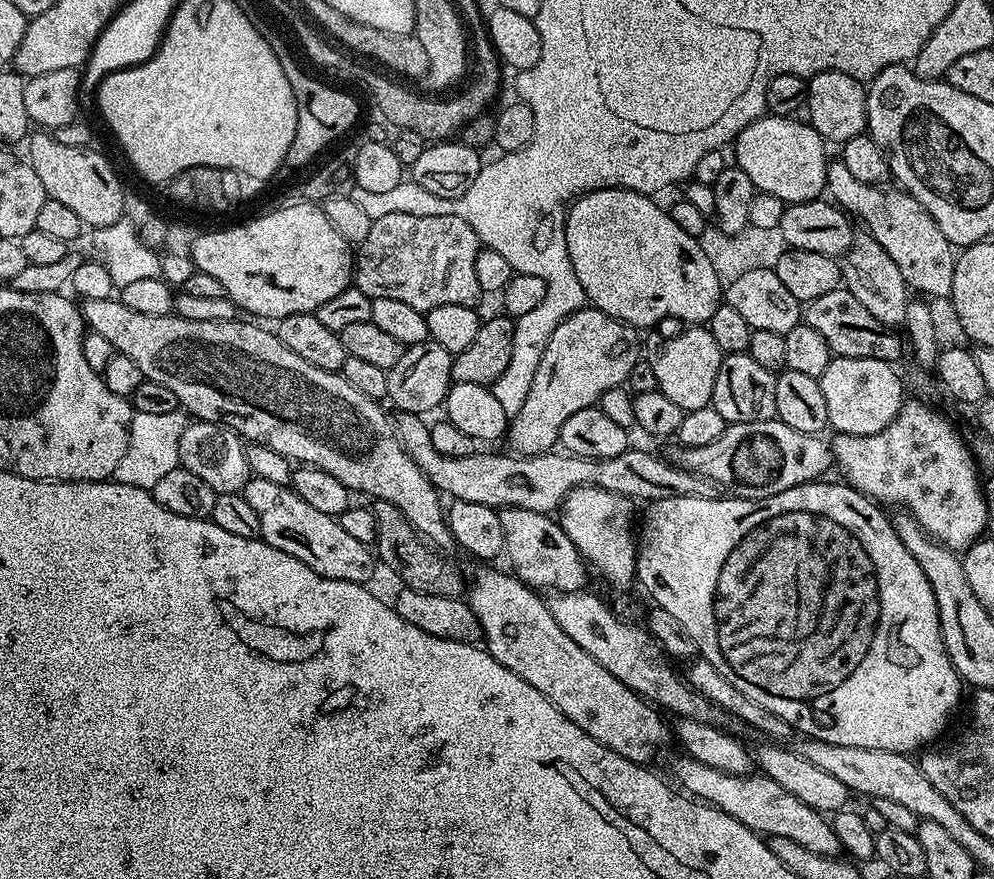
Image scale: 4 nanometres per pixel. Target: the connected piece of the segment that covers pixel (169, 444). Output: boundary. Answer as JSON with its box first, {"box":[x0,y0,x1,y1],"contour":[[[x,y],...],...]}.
{"box":[111,410,186,490],"contour":[[[180,410],[170,414],[142,414],[133,411],[131,415],[132,421],[126,424],[126,443],[111,479],[117,484],[150,490],[165,474],[170,474],[170,470],[179,465],[180,443],[186,427],[186,416]]]}

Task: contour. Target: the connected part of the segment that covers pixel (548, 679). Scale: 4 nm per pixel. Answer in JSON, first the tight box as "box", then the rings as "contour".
{"box":[466,566,670,765],"contour":[[[480,566],[476,577],[473,580],[471,577],[471,588],[466,596],[468,605],[472,607],[480,623],[483,647],[494,659],[502,662],[506,670],[514,670],[518,678],[530,682],[534,690],[538,690],[550,703],[558,706],[558,710],[562,710],[562,714],[566,714],[566,718],[570,718],[574,726],[586,730],[590,738],[622,754],[622,758],[633,760],[636,764],[647,765],[648,759],[667,742],[668,736],[670,740],[670,728],[669,725],[668,728],[664,725],[663,718],[659,716],[661,713],[641,696],[634,694],[634,690],[622,686],[622,682],[618,682],[618,678],[614,678],[610,670],[594,662],[594,658],[590,658],[590,654],[582,650],[582,646],[577,646],[563,632],[562,626],[554,622],[547,603],[543,599],[539,600],[536,597],[539,595],[533,589],[524,584],[511,571],[499,572],[498,569],[492,567],[496,566]]]}

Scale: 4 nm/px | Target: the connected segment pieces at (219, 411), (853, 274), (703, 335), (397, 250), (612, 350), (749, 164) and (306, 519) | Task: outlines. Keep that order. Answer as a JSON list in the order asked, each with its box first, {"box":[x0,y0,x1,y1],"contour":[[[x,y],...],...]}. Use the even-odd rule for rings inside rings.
[{"box":[82,298,454,550],"contour":[[[94,298],[83,301],[82,315],[85,325],[91,331],[102,334],[102,338],[107,338],[110,346],[114,346],[116,353],[126,354],[126,358],[133,360],[138,365],[138,370],[142,370],[146,380],[162,382],[162,386],[169,388],[173,392],[174,398],[178,398],[180,408],[188,414],[193,412],[193,417],[196,420],[205,420],[211,424],[223,424],[225,428],[231,428],[237,436],[245,441],[270,446],[270,450],[278,450],[278,454],[288,457],[289,461],[303,462],[305,465],[326,470],[326,474],[334,474],[334,478],[338,478],[338,482],[342,482],[353,493],[365,492],[368,498],[372,500],[385,500],[394,506],[398,506],[398,510],[402,510],[402,514],[410,522],[410,526],[414,526],[414,530],[419,532],[429,545],[440,550],[448,550],[444,548],[453,547],[454,541],[448,529],[446,508],[443,503],[440,505],[441,493],[437,492],[435,486],[430,482],[430,478],[426,478],[426,474],[422,474],[422,470],[418,470],[418,466],[412,461],[410,454],[400,445],[400,440],[396,436],[393,417],[387,416],[380,409],[381,405],[377,401],[366,398],[366,394],[362,394],[359,390],[354,390],[354,386],[350,386],[350,382],[346,382],[346,378],[339,372],[318,370],[318,366],[310,366],[310,362],[298,358],[298,354],[292,353],[291,350],[286,350],[286,346],[282,346],[282,342],[276,337],[275,331],[268,329],[267,332],[266,329],[259,328],[256,325],[259,323],[249,322],[244,318],[227,320],[226,322],[190,322],[175,314],[154,318],[150,314],[138,314],[138,310],[130,310],[130,306],[123,304],[119,298]]]},{"box":[841,233,910,328],"contour":[[[859,233],[841,263],[843,285],[880,322],[898,328],[904,323],[910,290],[890,254],[868,233]]]},{"box":[646,326,722,413],"contour":[[[688,326],[677,336],[660,340],[652,349],[647,349],[646,359],[650,370],[658,378],[658,391],[666,394],[685,413],[702,410],[711,405],[714,394],[714,378],[718,378],[722,353],[714,334],[707,326]]]},{"box":[353,214,483,313],"contour":[[[384,214],[374,220],[366,238],[358,245],[354,258],[353,283],[372,300],[397,299],[414,310],[428,313],[442,305],[475,307],[483,292],[475,275],[475,259],[482,245],[473,227],[460,215]]]},{"box":[506,306,642,456],"contour":[[[585,306],[568,316],[550,334],[542,362],[534,370],[534,382],[526,402],[516,416],[511,417],[506,440],[512,443],[511,451],[521,456],[540,456],[557,447],[562,422],[578,410],[599,405],[606,390],[627,385],[630,370],[642,359],[637,329],[610,318],[602,310]]]},{"box":[734,114,830,206],"contour":[[[765,114],[737,134],[734,147],[735,167],[746,170],[757,192],[774,194],[786,206],[825,195],[830,163],[830,156],[824,153],[826,142],[803,119]]]},{"box":[242,476,374,585],"contour":[[[252,476],[246,482],[242,495],[246,498],[246,502],[250,502],[254,514],[258,514],[260,536],[267,544],[282,550],[282,554],[290,554],[290,558],[298,558],[298,562],[306,562],[306,566],[310,566],[314,574],[322,574],[322,578],[362,585],[369,583],[368,579],[372,576],[372,560],[374,564],[373,549],[369,545],[357,542],[352,535],[346,534],[337,517],[321,514],[320,511],[314,510],[314,506],[302,502],[302,498],[298,498],[298,494],[293,492],[289,485],[266,482],[266,478]]]}]

